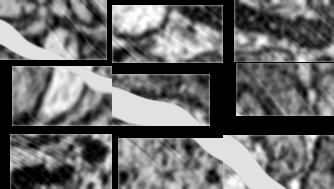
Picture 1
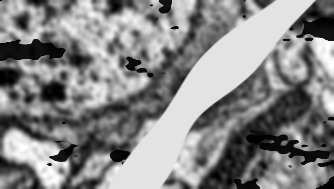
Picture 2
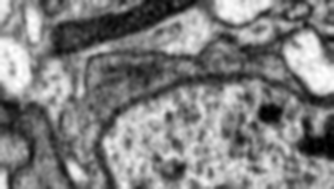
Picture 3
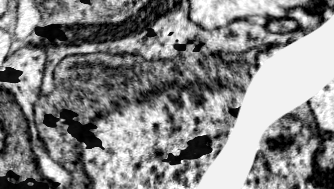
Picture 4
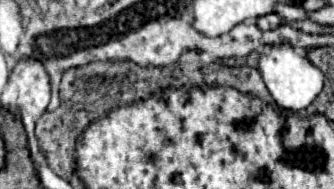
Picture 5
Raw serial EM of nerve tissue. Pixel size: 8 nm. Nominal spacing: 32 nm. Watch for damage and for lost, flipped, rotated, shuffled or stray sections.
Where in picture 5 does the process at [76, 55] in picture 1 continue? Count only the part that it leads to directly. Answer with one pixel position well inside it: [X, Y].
[293, 83]

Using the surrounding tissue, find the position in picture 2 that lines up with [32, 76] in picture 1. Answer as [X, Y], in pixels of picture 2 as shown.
[21, 179]

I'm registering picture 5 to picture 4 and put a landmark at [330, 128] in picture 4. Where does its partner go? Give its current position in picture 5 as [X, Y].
[290, 105]

